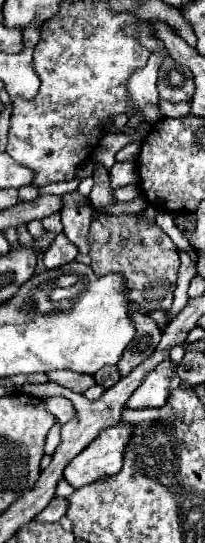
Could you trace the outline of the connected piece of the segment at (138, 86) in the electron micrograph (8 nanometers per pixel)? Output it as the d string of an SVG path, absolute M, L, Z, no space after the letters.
M166 50L150 54L148 64L132 74L132 78L128 82L128 94L130 94L130 100L132 100L134 108L140 108L148 102L152 102L152 104L158 102L158 90L156 90L158 68L160 68L160 64L166 56L168 56Z

